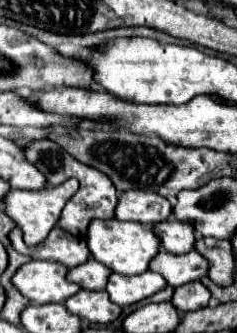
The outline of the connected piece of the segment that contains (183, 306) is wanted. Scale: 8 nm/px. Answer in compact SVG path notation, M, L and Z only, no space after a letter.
M191 281L191 283L185 283L183 287L175 289L175 295L173 295L171 303L181 313L187 313L187 311L197 311L197 309L207 307L209 299L211 299L209 289L201 281Z

